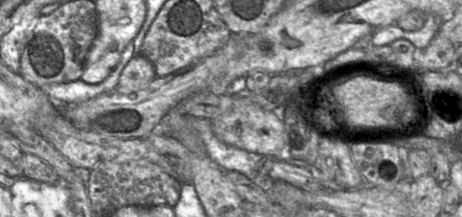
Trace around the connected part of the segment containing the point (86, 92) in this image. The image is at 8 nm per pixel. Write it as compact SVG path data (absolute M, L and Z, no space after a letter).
M130 42L123 50L114 70L101 83L88 84L79 79L67 83L49 84L39 88L55 101L56 104L77 103L92 99L115 90L122 70L133 56L134 45L133 42Z

